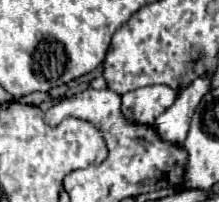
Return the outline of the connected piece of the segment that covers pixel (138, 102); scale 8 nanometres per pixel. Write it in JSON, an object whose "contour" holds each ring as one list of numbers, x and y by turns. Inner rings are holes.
{"contour":[[144,86,122,96,122,112,134,122,154,124,158,114,174,104,176,96,176,90,170,86]]}

